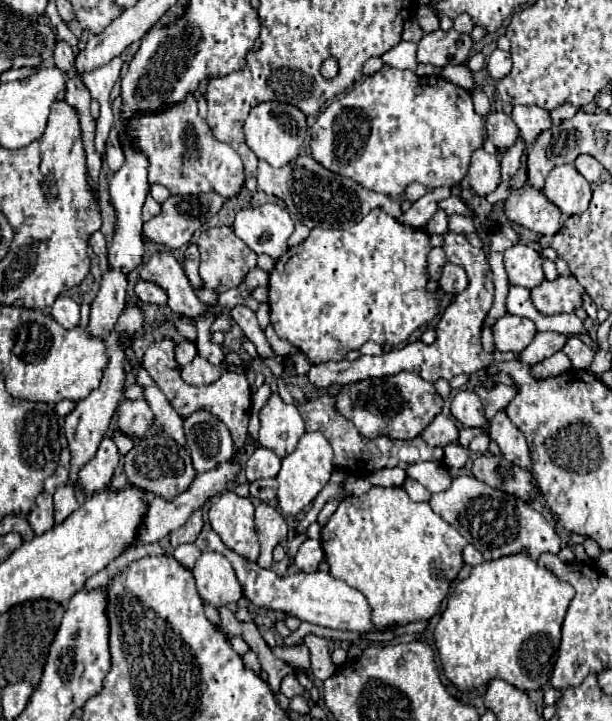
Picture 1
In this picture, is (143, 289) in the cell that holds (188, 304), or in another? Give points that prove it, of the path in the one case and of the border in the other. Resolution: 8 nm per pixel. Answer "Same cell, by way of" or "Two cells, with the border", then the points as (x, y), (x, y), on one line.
Two cells, with the border (141, 280), (155, 283), (155, 285), (166, 291), (168, 295), (166, 306)

